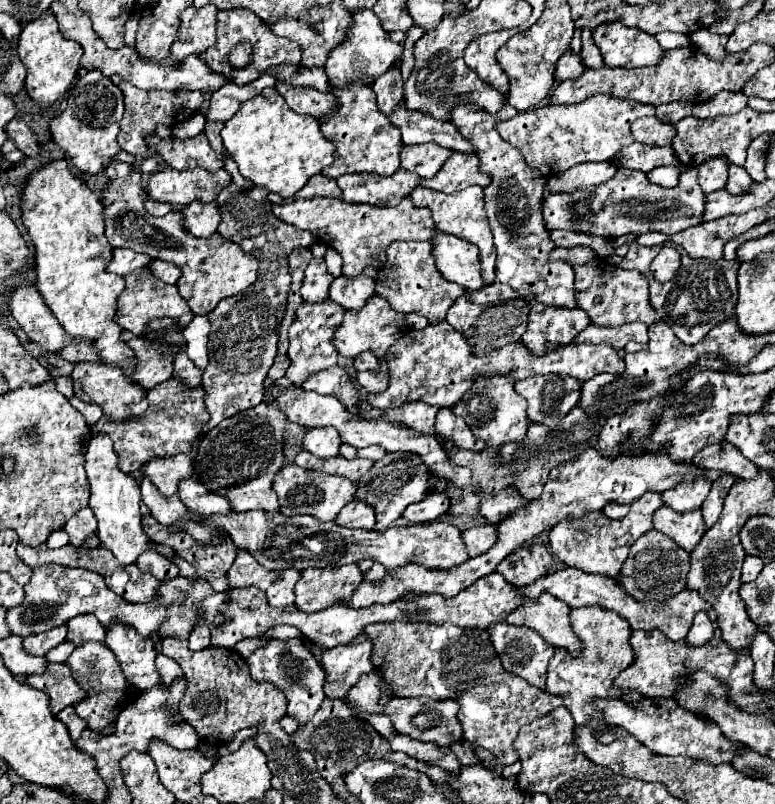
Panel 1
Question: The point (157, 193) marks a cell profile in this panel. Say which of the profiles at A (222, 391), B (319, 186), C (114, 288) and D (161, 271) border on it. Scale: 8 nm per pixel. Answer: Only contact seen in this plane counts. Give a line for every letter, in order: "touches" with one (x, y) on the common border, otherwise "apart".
A: touches (223, 189)
B: apart
C: apart
D: apart

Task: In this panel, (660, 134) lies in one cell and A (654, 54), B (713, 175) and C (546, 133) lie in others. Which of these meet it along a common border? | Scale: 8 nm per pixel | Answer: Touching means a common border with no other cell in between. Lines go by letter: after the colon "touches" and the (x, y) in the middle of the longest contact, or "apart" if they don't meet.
A: apart
B: apart
C: touches (634, 121)

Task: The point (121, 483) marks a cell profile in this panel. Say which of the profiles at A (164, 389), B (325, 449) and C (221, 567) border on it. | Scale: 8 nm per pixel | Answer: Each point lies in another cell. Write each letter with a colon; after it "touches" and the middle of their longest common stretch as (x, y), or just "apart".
A: touches (113, 449)
B: apart
C: touches (144, 531)

